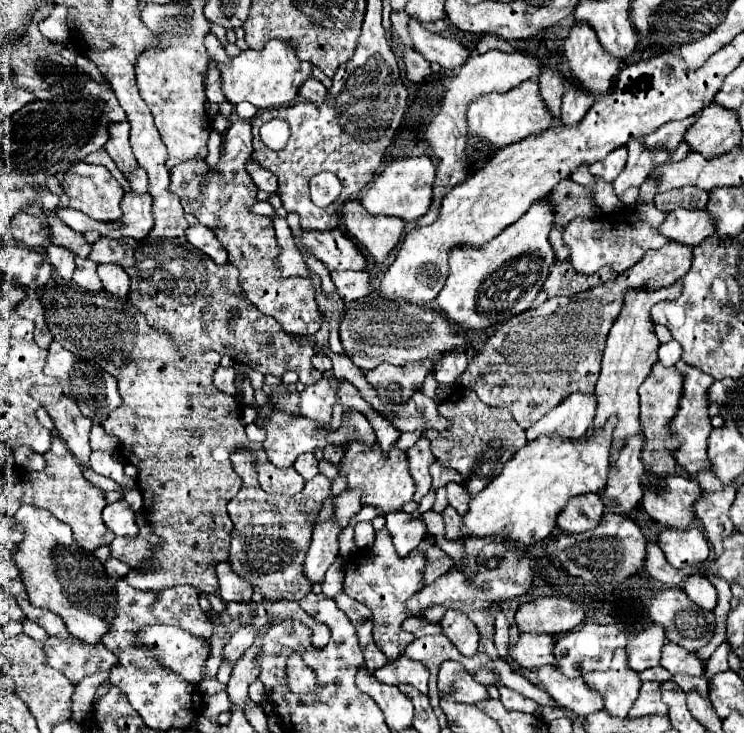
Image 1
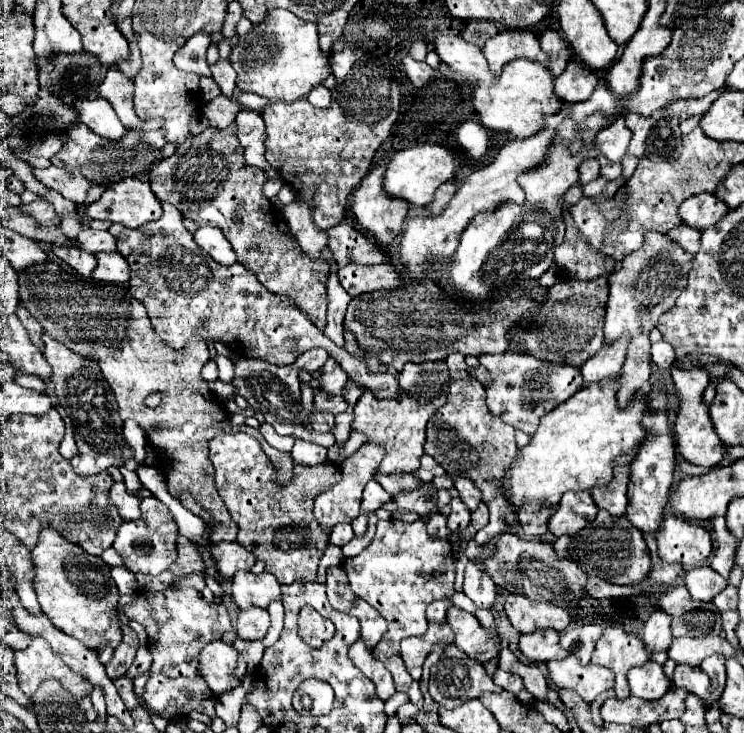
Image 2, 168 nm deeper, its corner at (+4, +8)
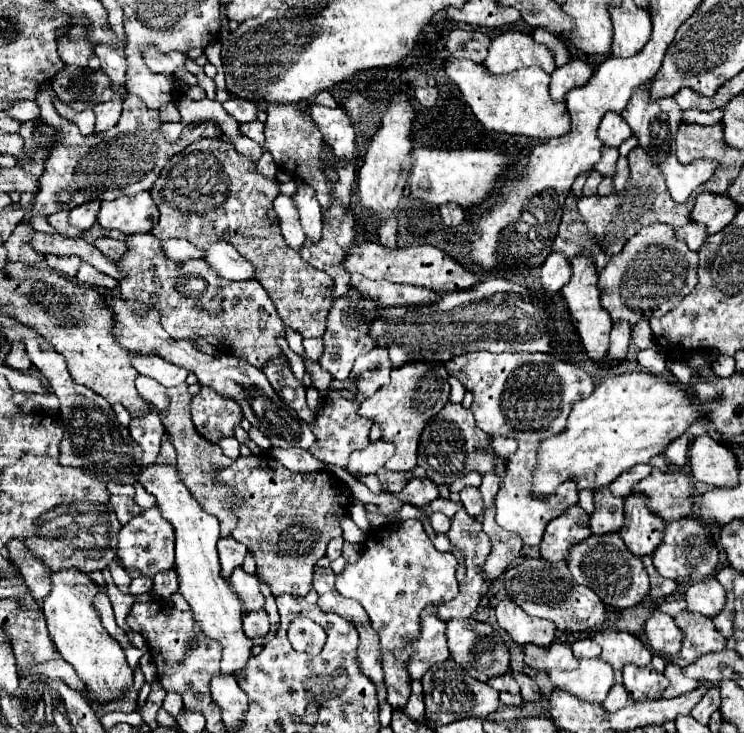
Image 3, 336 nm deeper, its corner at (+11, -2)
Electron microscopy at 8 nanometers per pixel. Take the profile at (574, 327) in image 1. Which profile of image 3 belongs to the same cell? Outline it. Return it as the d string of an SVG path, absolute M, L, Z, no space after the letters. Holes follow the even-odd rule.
M690 221L688 225L676 229L674 235L676 235L680 241L684 241L690 251L698 251L698 247L704 243L704 239L706 239L708 233L704 231L704 225L698 225L698 223L692 223L692 221Z

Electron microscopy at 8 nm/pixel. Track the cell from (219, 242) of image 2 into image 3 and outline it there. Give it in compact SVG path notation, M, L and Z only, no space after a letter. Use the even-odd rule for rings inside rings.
M212 243L204 251L204 261L212 271L216 271L224 279L254 279L252 265L244 261L244 257L228 243Z

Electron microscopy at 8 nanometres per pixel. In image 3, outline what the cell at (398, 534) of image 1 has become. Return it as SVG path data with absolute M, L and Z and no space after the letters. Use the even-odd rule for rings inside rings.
M428 477L426 479L410 479L408 485L400 493L396 493L394 497L400 499L402 503L422 509L438 497L438 487Z

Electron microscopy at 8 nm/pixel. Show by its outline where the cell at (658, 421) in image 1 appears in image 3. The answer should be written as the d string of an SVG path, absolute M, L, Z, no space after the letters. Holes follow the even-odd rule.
M632 493L624 499L624 527L618 531L626 547L642 557L652 555L660 545L664 519L650 511L648 497L644 493Z

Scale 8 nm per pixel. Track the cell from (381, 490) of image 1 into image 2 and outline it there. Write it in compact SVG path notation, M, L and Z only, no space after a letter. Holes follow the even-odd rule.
M445 361L435 363L407 363L399 373L399 397L395 401L379 401L369 389L361 395L355 405L355 419L351 429L367 435L367 441L379 443L385 447L385 459L379 467L379 473L413 473L419 469L419 459L423 455L425 443L425 425L431 415L447 403L447 389L453 383Z

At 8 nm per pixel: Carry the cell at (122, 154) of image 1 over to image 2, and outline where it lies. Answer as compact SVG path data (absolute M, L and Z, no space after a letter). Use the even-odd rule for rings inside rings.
M75 99L75 109L79 109L79 119L97 135L113 141L121 139L125 127L107 99Z

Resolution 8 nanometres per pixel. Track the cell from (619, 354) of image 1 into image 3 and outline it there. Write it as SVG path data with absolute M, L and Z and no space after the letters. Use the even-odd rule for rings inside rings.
M662 223L642 227L624 245L624 251L614 255L600 273L598 287L602 291L602 307L610 313L614 323L628 321L634 329L644 317L662 317L680 303L698 283L696 269L698 255L688 251L688 247L674 237L672 227L664 227Z

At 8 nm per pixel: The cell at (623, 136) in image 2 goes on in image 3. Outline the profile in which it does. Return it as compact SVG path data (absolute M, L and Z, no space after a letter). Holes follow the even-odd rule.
M608 115L602 119L598 127L598 139L602 141L604 147L612 147L612 149L618 149L626 139L630 139L630 135L632 131L624 123L622 115Z

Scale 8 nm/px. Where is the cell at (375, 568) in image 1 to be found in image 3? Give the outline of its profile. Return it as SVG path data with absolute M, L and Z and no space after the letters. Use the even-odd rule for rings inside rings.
M410 519L388 523L370 531L364 543L364 555L336 575L338 593L356 599L364 607L380 641L398 643L394 649L382 647L380 651L388 691L386 701L394 709L404 709L410 697L410 679L400 667L400 651L404 649L404 641L416 641L416 635L420 635L420 611L428 605L448 601L458 593L458 581L454 577L456 567L458 559L452 553L436 551L422 523L418 519Z

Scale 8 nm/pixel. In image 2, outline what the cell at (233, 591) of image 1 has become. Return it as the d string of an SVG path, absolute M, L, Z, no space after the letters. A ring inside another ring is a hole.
M237 541L217 543L213 549L213 555L217 559L221 577L225 577L225 579L231 579L235 575L235 571L239 571L239 569L249 571L257 561L255 555L247 549L243 549L243 545L239 545Z

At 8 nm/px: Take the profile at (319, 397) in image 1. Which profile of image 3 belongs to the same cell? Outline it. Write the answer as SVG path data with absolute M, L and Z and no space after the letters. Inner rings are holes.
M348 291L348 295L344 299L338 299L330 313L328 313L328 327L326 327L326 333L324 333L324 343L326 343L326 349L324 349L324 355L320 359L320 365L332 375L332 379L342 379L346 381L350 371L352 371L352 365L354 365L354 359L362 353L368 353L374 343L372 339L368 337L368 319L372 319L372 311L376 311L376 303L368 303L366 299L360 299L360 295L356 295L356 291Z

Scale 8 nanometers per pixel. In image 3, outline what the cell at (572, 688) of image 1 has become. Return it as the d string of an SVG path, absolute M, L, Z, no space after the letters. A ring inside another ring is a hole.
M580 659L580 667L572 669L572 671L552 669L552 671L548 671L548 675L550 675L550 681L556 689L568 691L576 699L588 701L588 703L602 703L606 699L608 691L612 689L612 685L614 685L614 671L602 659Z

